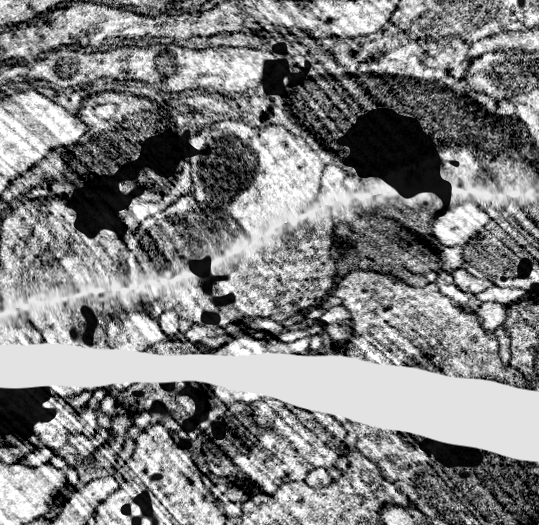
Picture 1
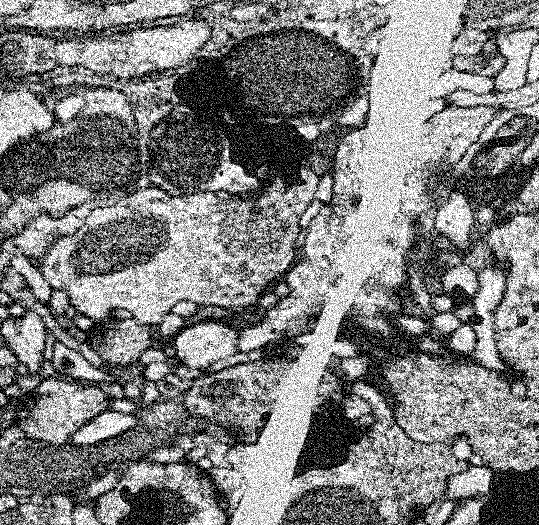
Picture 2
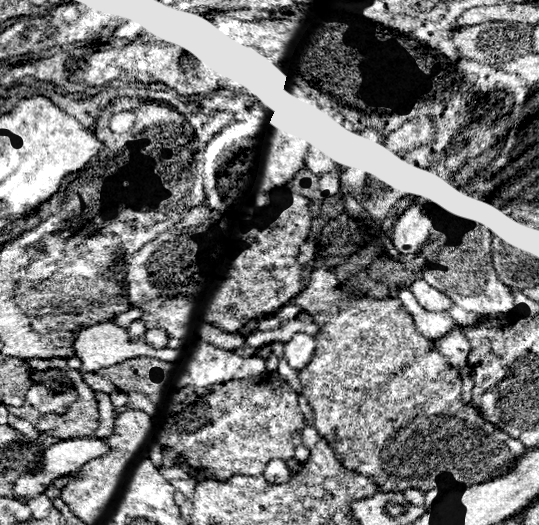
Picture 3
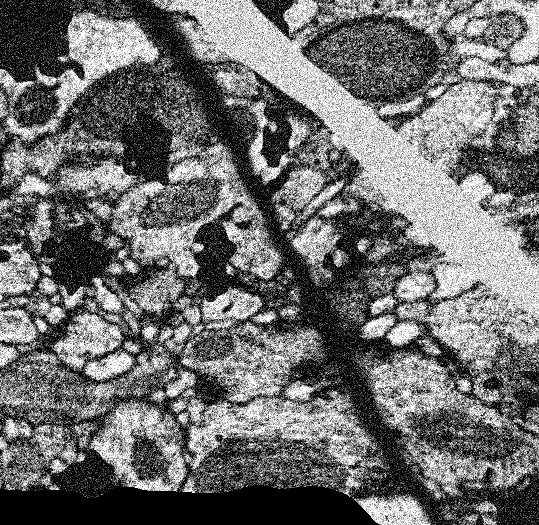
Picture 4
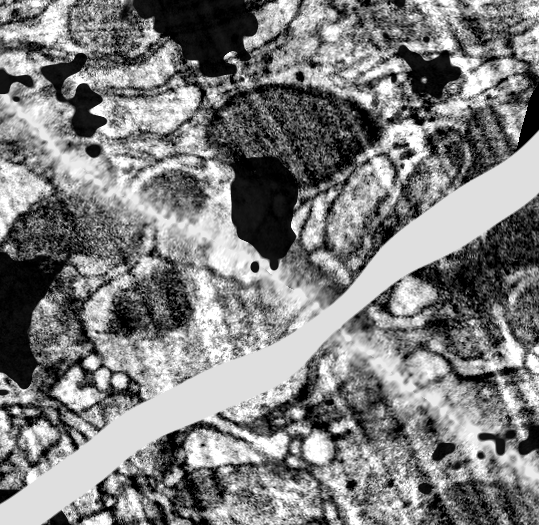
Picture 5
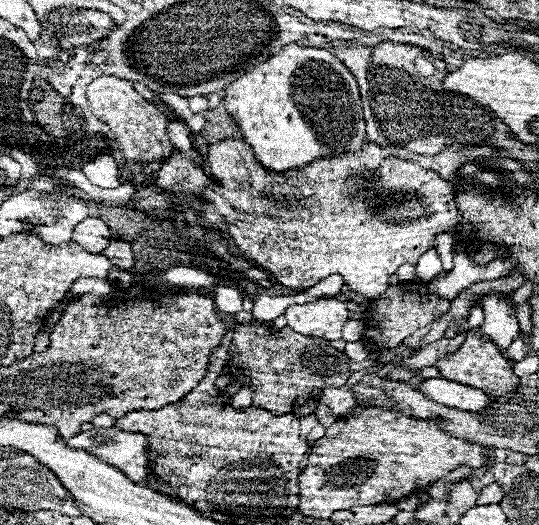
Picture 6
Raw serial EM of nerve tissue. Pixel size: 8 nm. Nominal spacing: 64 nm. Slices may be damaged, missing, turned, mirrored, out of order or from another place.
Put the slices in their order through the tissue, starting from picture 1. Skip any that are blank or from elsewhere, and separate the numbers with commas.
1, 3, 5, 6, 4, 2

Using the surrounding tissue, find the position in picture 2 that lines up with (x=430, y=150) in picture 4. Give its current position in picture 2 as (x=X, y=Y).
(x=412, y=177)

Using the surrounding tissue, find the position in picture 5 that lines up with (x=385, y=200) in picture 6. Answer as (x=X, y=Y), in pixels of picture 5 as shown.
(x=140, y=315)

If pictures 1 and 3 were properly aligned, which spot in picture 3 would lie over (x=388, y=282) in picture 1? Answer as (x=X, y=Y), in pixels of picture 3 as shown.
(x=352, y=290)

